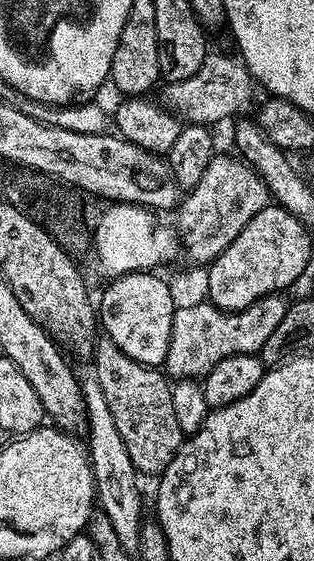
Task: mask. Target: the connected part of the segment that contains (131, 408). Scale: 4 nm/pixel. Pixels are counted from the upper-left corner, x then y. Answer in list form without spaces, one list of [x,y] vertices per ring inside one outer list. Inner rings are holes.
[[[106,336],[96,337],[93,343],[94,354],[93,365],[98,383],[101,384],[102,394],[113,414],[121,440],[128,449],[129,459],[140,475],[162,474],[185,440],[181,428],[177,428],[168,375],[162,369],[133,360],[133,356],[125,356],[125,352],[121,352],[121,348],[117,348],[117,344],[113,344],[113,340]]]

